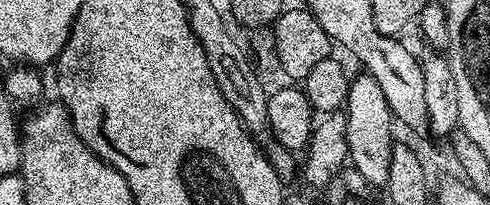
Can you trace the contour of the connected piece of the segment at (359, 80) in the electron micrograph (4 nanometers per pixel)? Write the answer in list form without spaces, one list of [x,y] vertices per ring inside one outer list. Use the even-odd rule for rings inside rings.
[[[368,74],[354,75],[349,85],[347,101],[347,146],[349,147],[348,163],[370,186],[383,186],[387,182],[387,170],[391,170],[391,154],[393,153],[395,117],[387,106],[387,98],[383,98],[383,90],[379,90],[379,82]]]

